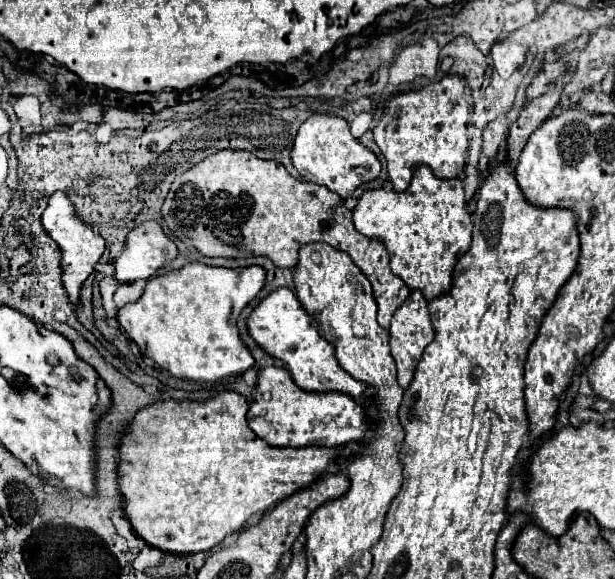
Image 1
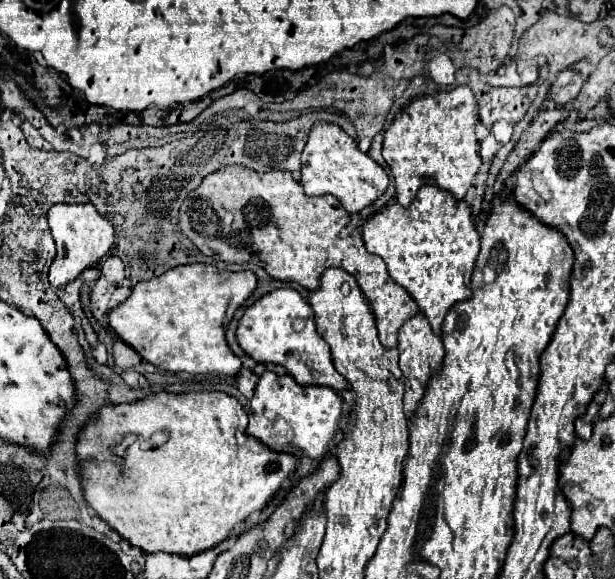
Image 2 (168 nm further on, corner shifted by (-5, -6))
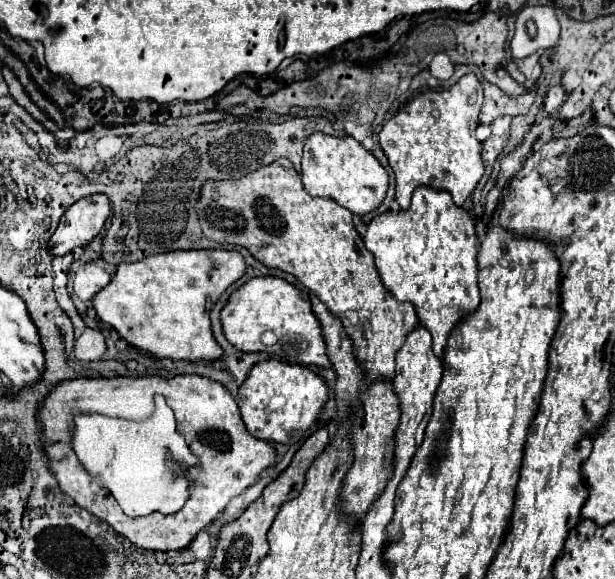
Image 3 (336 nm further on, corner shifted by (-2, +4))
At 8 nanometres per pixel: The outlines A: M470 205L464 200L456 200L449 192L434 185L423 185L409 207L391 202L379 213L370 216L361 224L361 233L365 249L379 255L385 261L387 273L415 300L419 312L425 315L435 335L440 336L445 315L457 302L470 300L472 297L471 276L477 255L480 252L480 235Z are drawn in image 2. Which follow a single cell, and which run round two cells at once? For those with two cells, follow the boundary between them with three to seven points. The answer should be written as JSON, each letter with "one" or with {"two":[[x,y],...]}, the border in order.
{"A":"one"}

